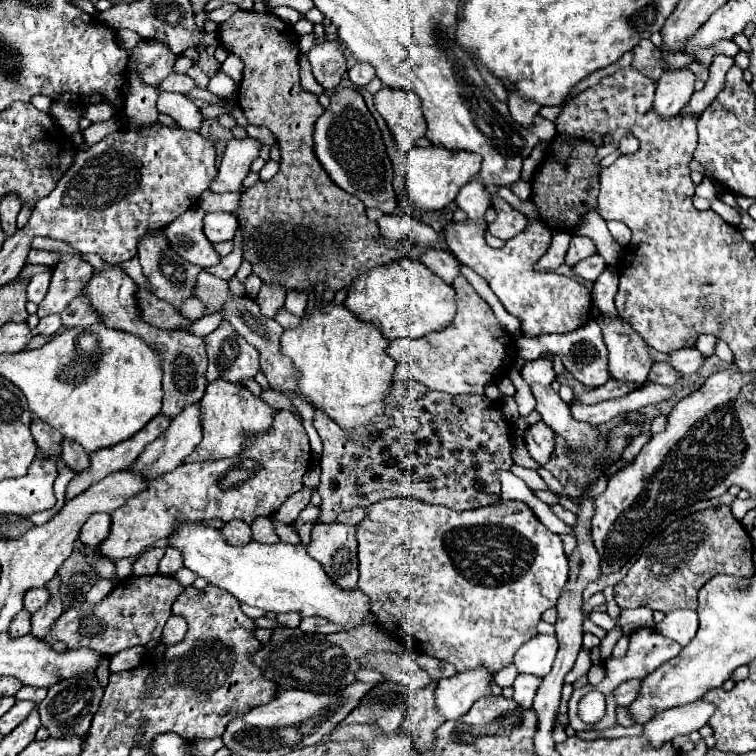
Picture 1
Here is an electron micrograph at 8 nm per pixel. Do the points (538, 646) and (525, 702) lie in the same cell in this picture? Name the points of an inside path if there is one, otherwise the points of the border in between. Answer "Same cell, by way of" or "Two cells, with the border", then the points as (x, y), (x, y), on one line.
Two cells, with the border (519, 673), (534, 675), (538, 676), (538, 678), (542, 678)

